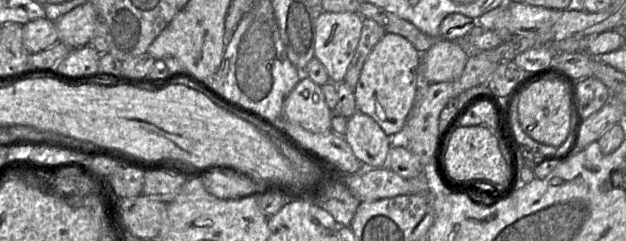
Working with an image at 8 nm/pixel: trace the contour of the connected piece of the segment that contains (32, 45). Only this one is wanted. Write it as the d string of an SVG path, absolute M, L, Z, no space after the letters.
M39 18L22 26L22 41L28 53L38 53L59 42L56 24Z

